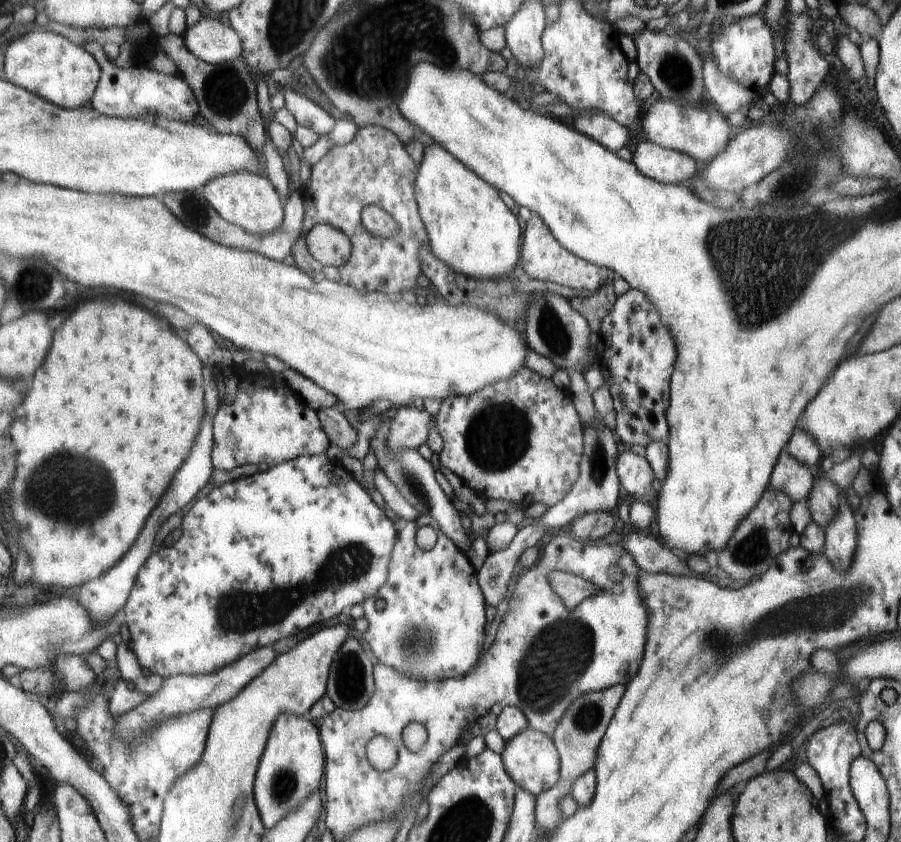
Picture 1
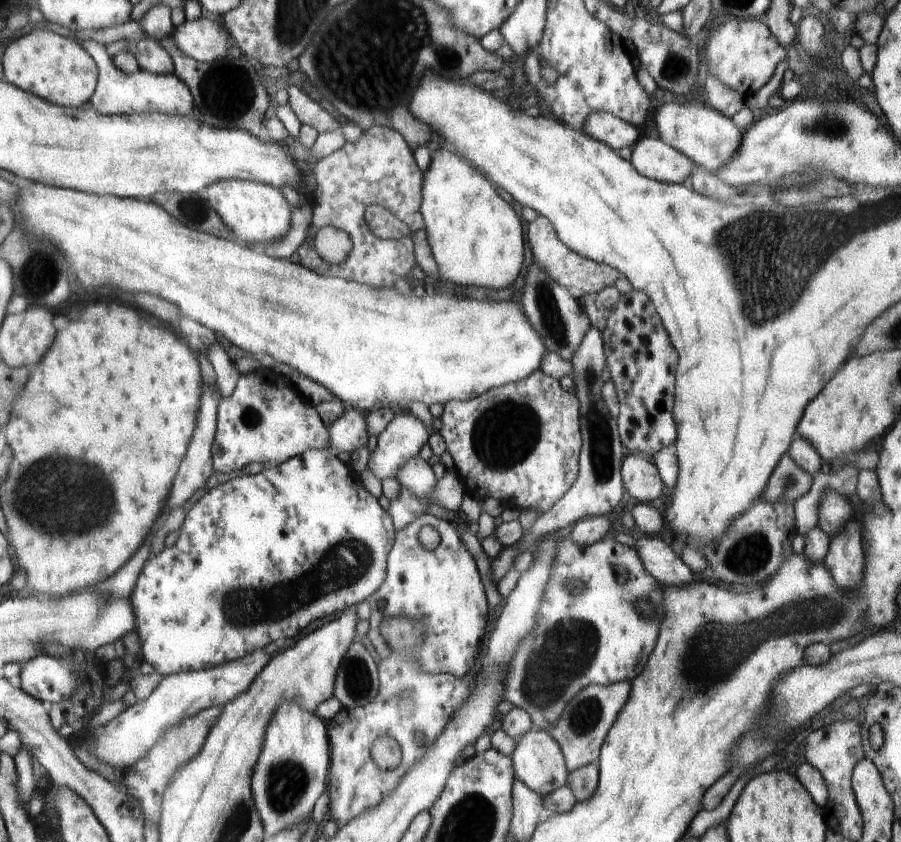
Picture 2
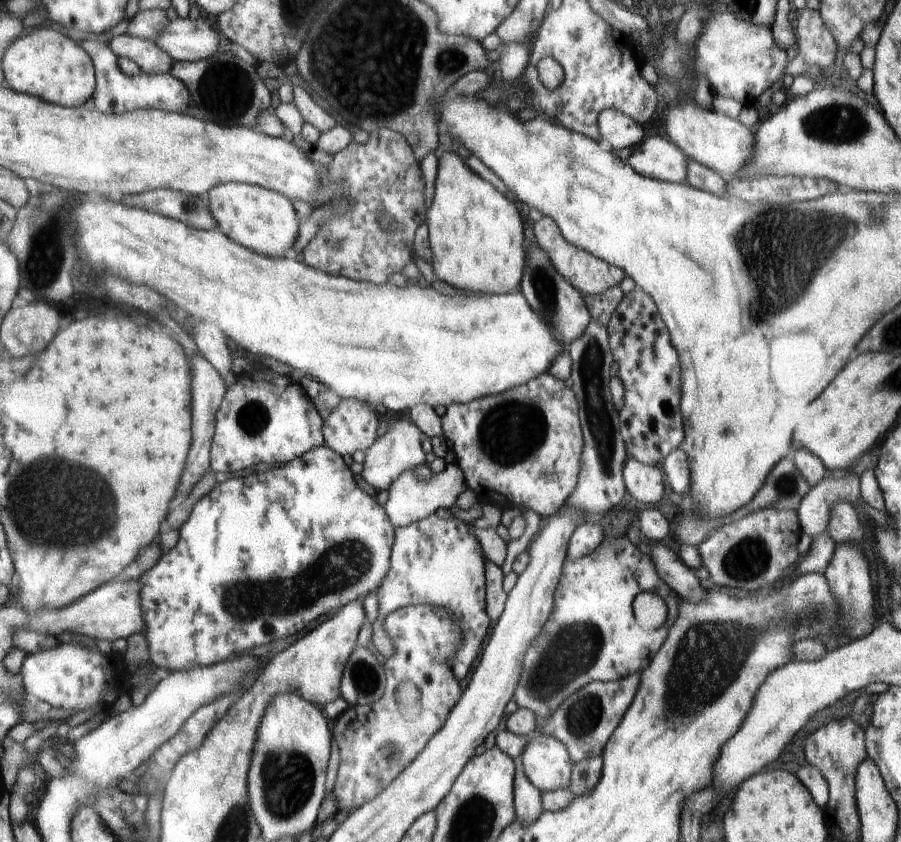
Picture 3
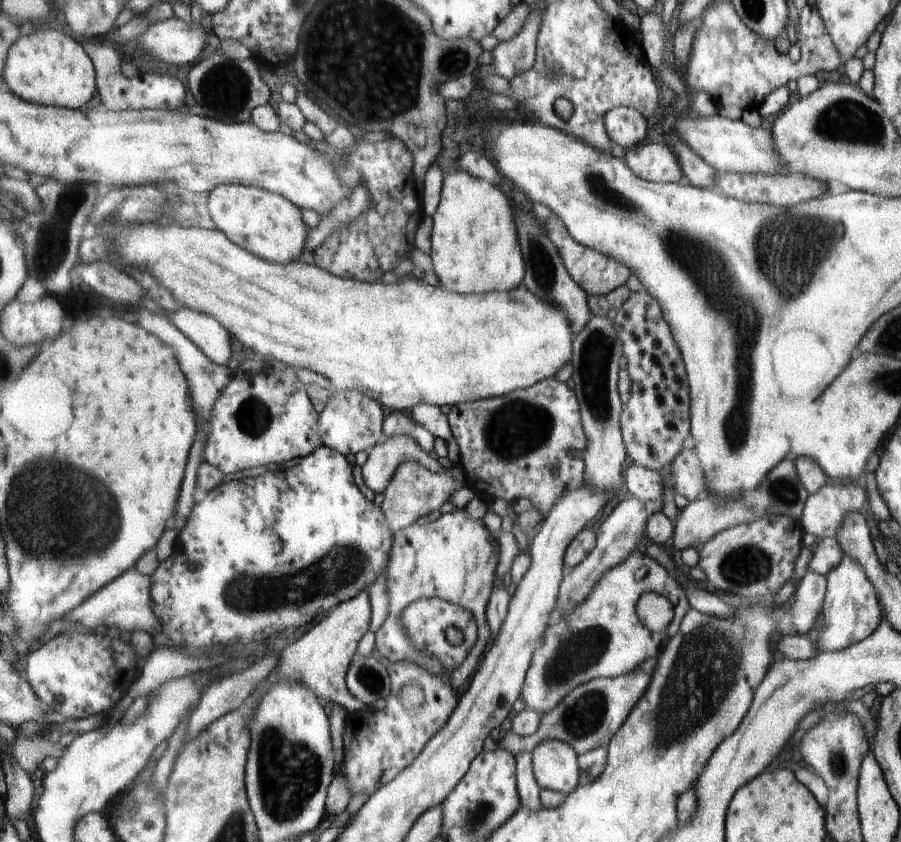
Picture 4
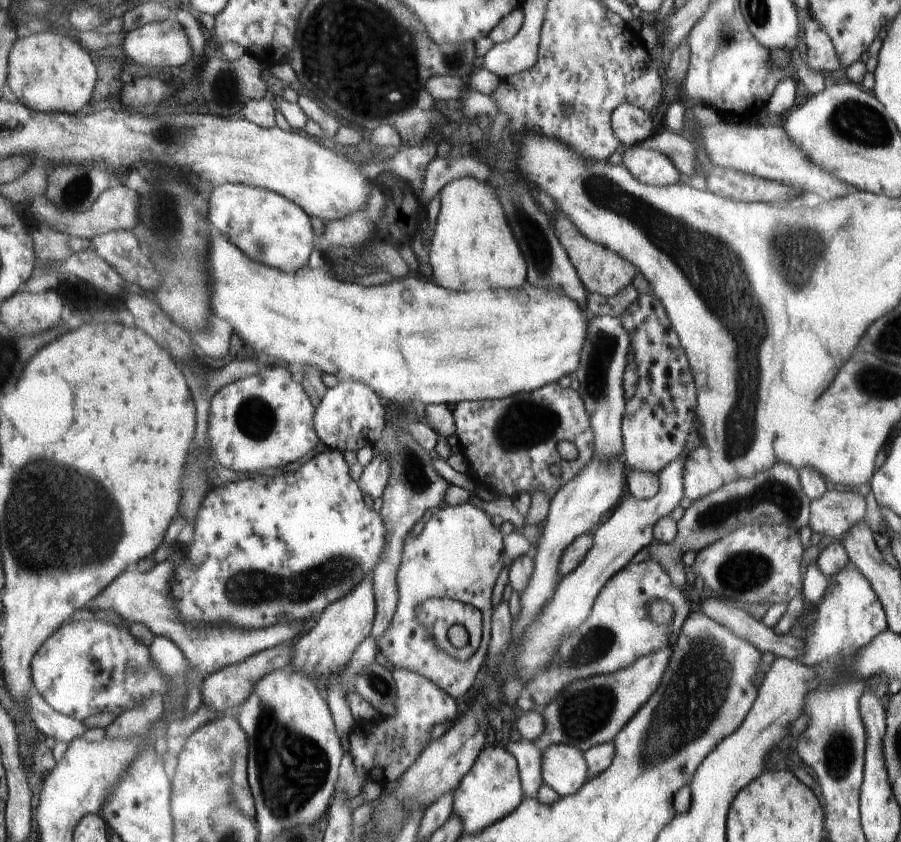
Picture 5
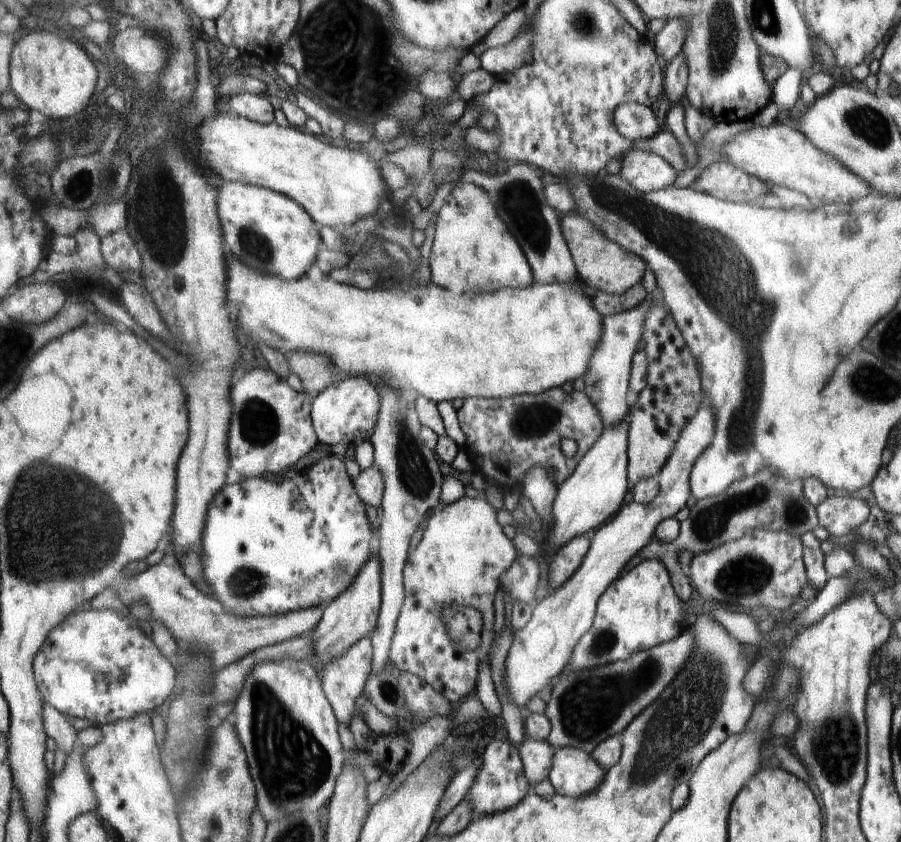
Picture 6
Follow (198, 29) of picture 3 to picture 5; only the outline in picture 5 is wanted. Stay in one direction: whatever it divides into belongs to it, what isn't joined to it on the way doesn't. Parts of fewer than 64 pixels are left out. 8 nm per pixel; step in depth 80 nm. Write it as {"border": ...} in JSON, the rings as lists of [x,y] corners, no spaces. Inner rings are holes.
{"border":[[[174,17],[163,21],[148,23],[128,31],[123,36],[121,47],[124,54],[128,54],[136,64],[148,68],[168,68],[168,66],[182,66],[188,60],[195,61],[195,55],[182,25]]]}

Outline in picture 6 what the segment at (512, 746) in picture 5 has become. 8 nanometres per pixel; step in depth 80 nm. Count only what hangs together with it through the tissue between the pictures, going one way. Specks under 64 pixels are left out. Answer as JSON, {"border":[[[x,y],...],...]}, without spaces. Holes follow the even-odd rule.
{"border":[[[526,737],[522,744],[517,746],[517,751],[530,786],[547,778],[555,749],[550,747],[546,740],[537,741]]]}

